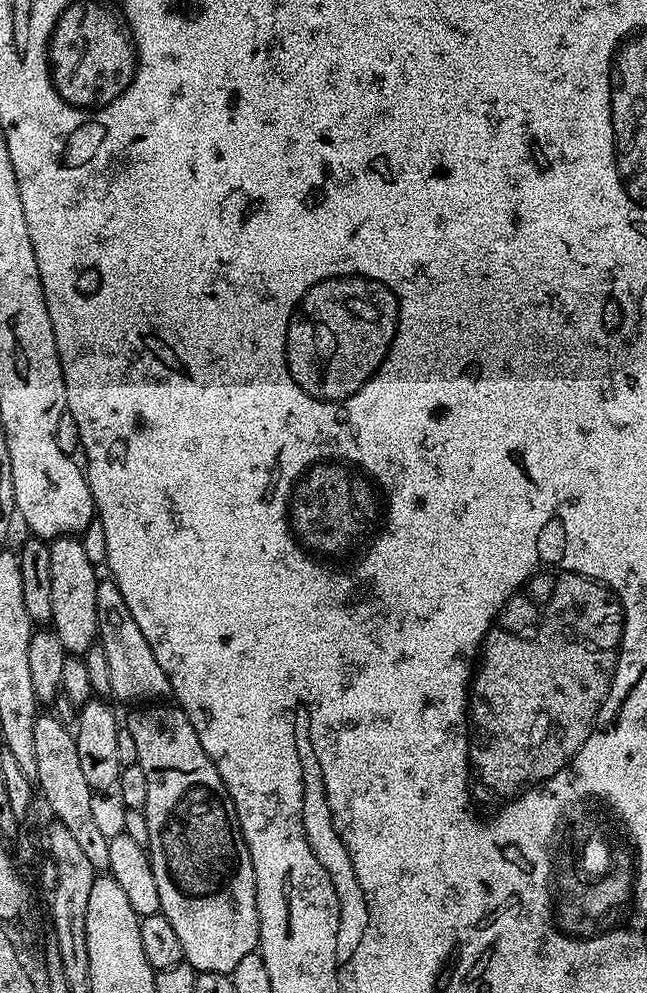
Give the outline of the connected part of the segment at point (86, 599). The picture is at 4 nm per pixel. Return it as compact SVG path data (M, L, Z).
M75 535L59 537L50 544L50 627L58 634L65 653L84 654L97 643L98 575L88 552Z

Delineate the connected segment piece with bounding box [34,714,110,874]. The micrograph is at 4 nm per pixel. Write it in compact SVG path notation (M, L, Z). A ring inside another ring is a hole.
M37 715L34 722L34 758L38 762L38 774L35 783L38 792L44 795L50 811L56 815L55 819L70 830L71 837L79 843L87 860L97 873L108 872L110 866L109 833L100 829L96 821L96 812L92 809L94 789L86 782L82 775L82 766L78 762L78 746L71 727L67 728L56 716Z

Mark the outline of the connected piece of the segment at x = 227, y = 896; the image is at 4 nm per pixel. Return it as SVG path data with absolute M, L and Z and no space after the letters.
M156 702L151 706L136 706L126 720L126 727L130 730L130 738L134 738L134 746L138 746L138 758L136 763L142 766L142 771L146 774L146 806L142 809L146 818L146 826L150 826L150 842L148 843L148 856L152 859L152 869L154 870L154 882L158 885L158 902L160 903L160 913L174 926L178 933L178 942L182 942L184 951L183 963L189 964L197 972L223 972L230 974L234 966L238 966L241 958L246 958L246 954L257 951L260 942L260 919L258 918L258 906L256 905L256 879L254 878L254 866L250 858L248 843L244 840L244 835L240 829L240 823L234 810L234 802L214 766L214 762L202 750L202 742L198 742L198 734L190 722L190 718L178 706L167 708L166 703Z

